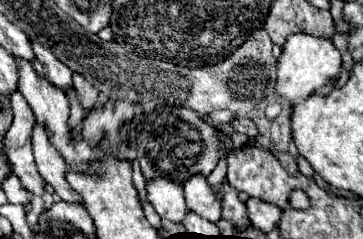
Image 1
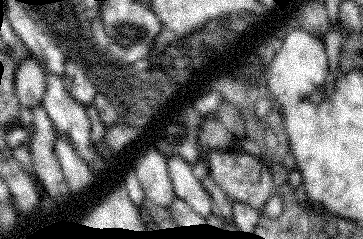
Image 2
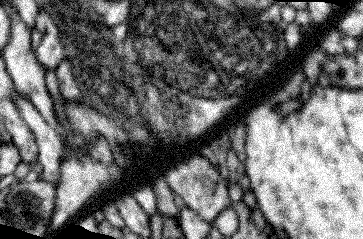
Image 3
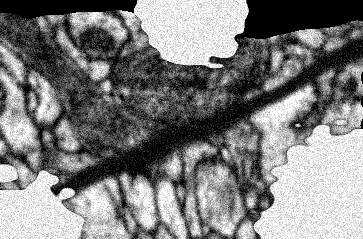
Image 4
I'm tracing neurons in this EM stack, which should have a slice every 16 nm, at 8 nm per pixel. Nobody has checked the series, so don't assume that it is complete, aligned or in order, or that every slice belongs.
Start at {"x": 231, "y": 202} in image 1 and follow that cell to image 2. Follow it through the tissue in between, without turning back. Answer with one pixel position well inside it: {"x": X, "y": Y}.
{"x": 223, "y": 209}

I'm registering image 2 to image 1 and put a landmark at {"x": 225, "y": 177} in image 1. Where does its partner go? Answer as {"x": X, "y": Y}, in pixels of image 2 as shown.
{"x": 210, "y": 176}

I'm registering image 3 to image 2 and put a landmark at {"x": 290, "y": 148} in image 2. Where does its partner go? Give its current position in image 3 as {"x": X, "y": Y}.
{"x": 247, "y": 167}

